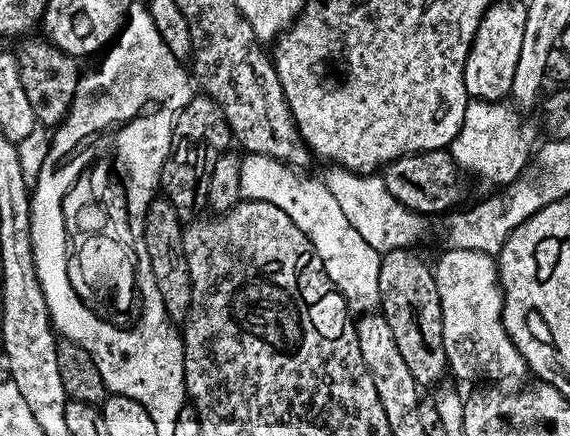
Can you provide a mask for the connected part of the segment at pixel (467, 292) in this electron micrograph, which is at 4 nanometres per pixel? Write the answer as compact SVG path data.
M465 248L444 249L444 254L436 262L433 262L435 272L435 283L437 284L437 296L441 296L441 320L443 321L443 331L445 332L445 356L447 357L447 369L453 375L456 374L463 382L515 382L518 378L528 377L529 371L527 361L517 352L513 340L503 327L503 289L499 287L499 267L496 259L485 252L469 252Z

